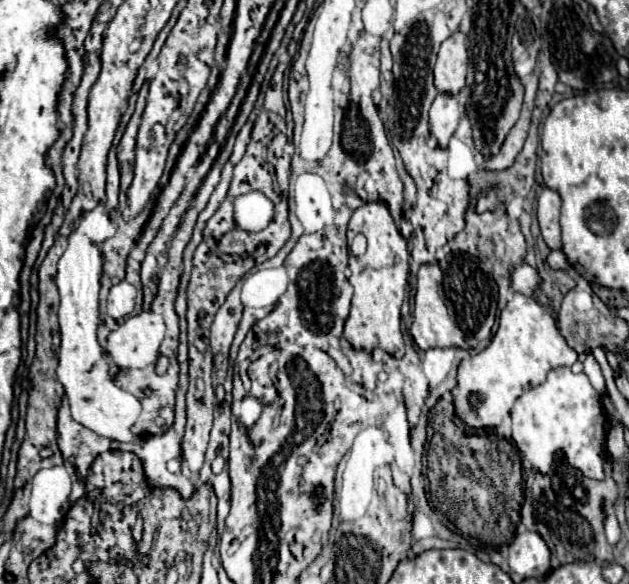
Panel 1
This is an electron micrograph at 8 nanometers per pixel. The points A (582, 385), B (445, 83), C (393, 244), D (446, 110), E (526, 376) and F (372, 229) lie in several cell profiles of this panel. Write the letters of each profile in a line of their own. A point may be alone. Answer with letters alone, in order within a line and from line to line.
A
B
C F
D
E

